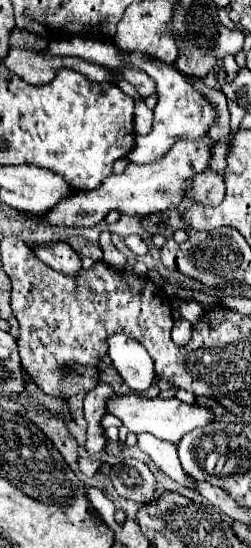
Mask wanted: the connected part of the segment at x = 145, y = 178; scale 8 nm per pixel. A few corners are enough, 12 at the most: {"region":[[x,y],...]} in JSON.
{"region":[[212,139],[176,141],[40,217],[94,227],[110,209],[176,209],[208,169]]}

